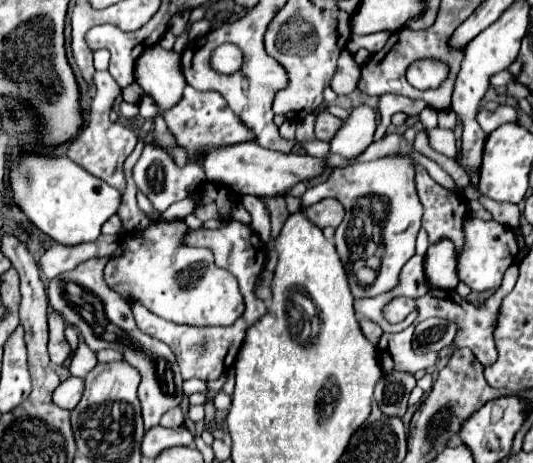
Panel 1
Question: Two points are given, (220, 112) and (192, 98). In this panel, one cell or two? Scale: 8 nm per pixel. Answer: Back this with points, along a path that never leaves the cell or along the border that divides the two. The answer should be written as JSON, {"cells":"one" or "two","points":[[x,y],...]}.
{"cells":"one","points":[[218,115],[208,100]]}

